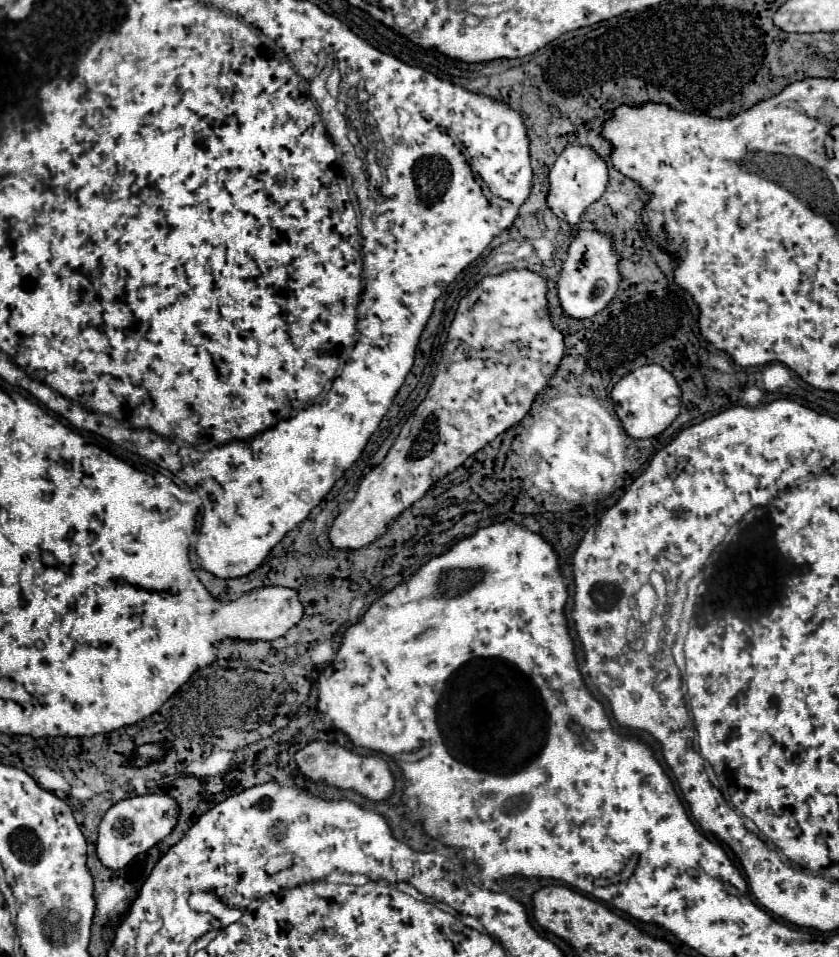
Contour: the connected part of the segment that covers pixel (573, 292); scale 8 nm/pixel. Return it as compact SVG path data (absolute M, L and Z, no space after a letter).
M585 231L579 243L569 245L569 257L563 263L561 277L557 281L559 291L559 303L567 317L571 319L589 319L601 309L607 307L607 303L613 299L617 285L621 281L619 275L619 257L611 249L611 237L595 231Z

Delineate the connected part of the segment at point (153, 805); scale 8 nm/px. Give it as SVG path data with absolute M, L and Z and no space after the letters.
M139 795L115 803L99 823L99 837L95 847L99 861L113 871L123 869L133 861L135 855L145 853L171 833L171 829L177 823L177 813L179 807L175 799L167 795Z

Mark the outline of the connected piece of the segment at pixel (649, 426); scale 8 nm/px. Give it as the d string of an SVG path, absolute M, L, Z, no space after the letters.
M643 365L629 375L625 375L611 391L615 413L633 439L647 439L663 433L671 421L679 415L681 407L681 389L673 375L665 371L661 365Z

